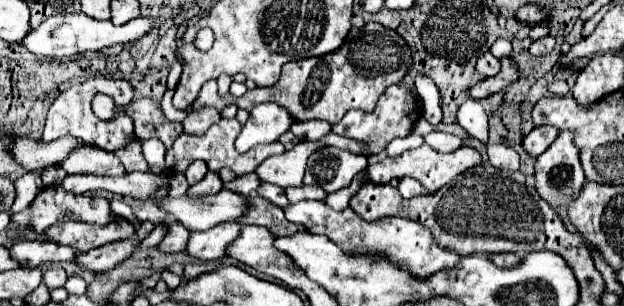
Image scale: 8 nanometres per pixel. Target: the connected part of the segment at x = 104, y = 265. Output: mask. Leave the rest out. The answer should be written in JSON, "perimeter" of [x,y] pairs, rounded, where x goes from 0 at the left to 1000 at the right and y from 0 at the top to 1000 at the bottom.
{"perimeter":[[[207,775],[200,788],[181,788],[162,807],[152,807],[139,827],[127,827],[123,833],[123,866],[146,879],[152,892],[165,892],[165,886],[178,886],[184,866],[197,859],[200,846],[207,846],[213,833],[220,807],[220,781]]]}

